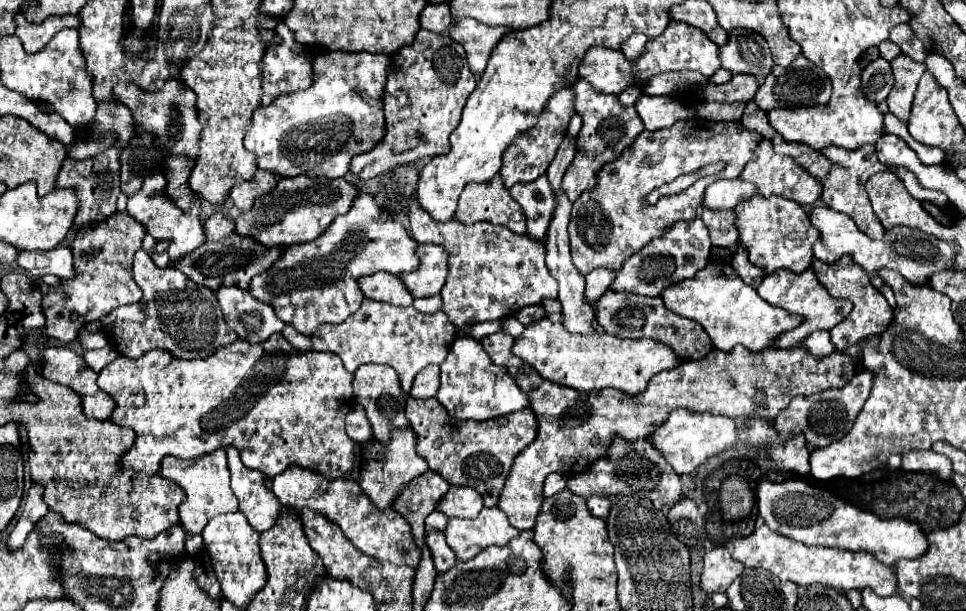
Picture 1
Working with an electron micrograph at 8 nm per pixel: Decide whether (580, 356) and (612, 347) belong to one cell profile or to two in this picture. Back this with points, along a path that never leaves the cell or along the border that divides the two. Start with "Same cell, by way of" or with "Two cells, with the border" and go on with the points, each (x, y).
Same cell, by way of (603, 356)

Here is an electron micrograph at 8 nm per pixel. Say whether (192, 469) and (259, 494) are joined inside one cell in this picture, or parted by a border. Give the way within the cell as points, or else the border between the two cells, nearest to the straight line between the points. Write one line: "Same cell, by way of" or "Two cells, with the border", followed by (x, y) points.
Two cells, with the border (225, 450), (227, 454), (228, 468), (231, 474), (231, 489), (233, 490), (235, 497), (238, 499), (239, 511)

